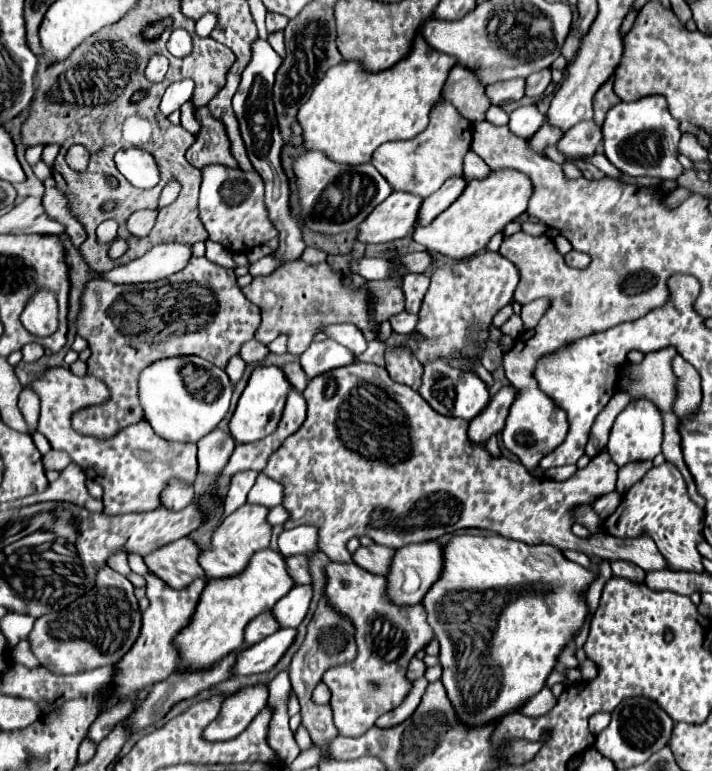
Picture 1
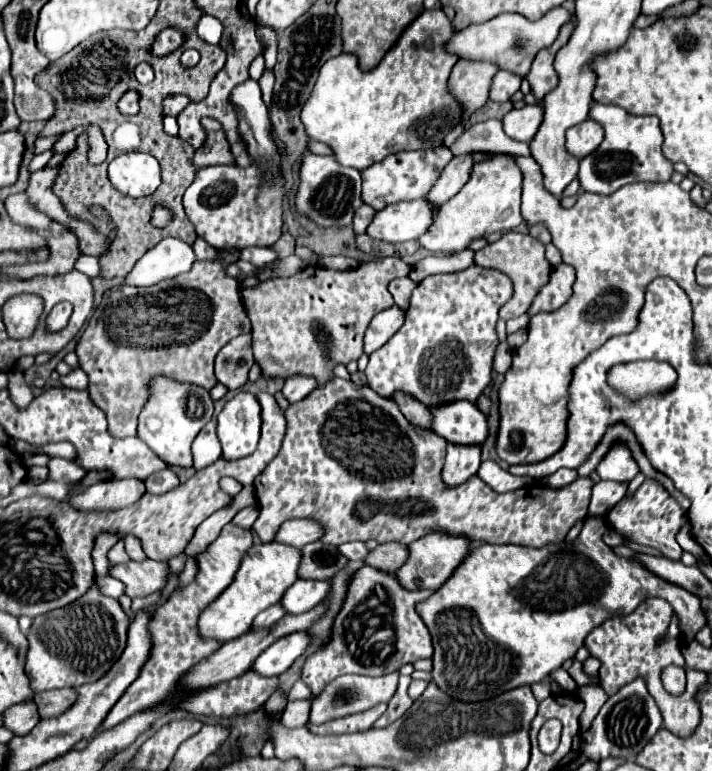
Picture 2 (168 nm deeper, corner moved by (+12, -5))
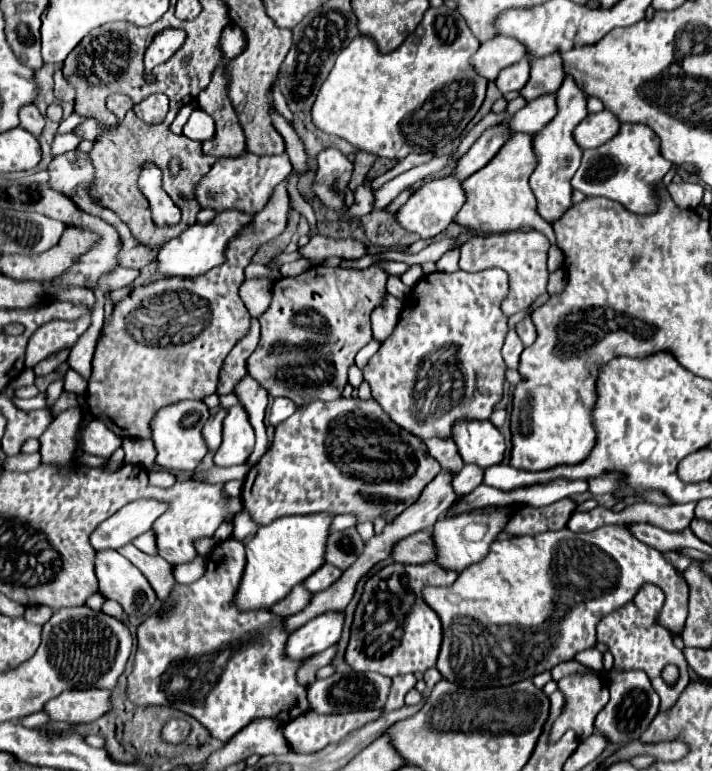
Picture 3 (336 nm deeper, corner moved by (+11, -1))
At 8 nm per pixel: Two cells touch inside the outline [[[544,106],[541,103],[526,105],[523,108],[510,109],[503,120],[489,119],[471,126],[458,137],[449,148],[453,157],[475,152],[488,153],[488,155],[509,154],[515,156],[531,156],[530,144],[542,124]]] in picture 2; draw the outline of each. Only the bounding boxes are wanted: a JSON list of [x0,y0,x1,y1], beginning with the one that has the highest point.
[[502,103,544,142],[449,119,531,157]]

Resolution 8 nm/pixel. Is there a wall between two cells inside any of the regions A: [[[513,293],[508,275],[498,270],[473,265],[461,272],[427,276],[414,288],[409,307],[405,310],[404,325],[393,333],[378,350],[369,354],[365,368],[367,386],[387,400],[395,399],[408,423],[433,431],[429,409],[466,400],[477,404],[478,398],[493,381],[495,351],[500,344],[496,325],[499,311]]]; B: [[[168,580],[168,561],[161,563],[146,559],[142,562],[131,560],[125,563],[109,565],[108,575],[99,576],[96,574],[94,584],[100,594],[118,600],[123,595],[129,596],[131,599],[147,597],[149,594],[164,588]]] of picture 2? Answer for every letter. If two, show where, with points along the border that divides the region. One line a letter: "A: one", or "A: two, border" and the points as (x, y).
A: two, border (395, 398), (394, 396), (397, 393), (406, 394), (429, 408)
B: two, border (106, 575), (117, 579), (123, 585), (123, 594)

